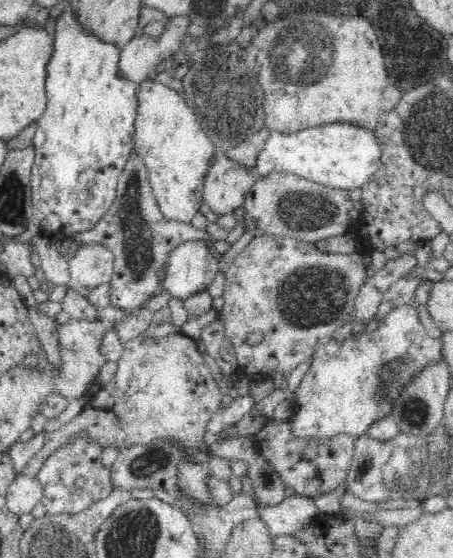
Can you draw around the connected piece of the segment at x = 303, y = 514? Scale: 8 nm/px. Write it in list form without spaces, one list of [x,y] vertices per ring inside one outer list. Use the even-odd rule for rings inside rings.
[[[300,490],[290,493],[277,505],[260,506],[257,517],[268,527],[273,539],[279,535],[294,535],[319,515],[314,497],[302,495]]]

